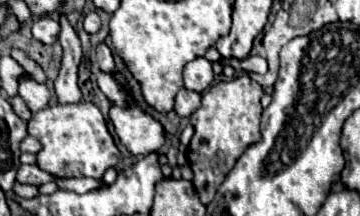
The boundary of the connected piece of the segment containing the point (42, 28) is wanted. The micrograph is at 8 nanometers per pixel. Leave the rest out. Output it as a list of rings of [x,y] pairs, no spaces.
[[[35,18],[33,20],[33,38],[43,42],[43,44],[55,44],[57,42],[57,36],[59,36],[59,20],[57,18]]]

